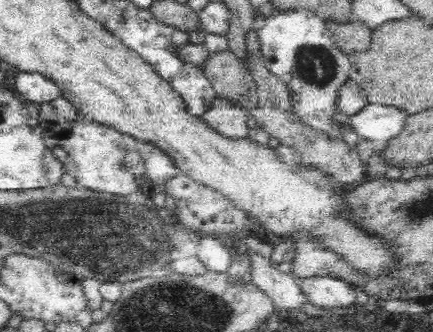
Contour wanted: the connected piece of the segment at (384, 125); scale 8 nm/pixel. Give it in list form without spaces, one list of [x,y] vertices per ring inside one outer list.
[[[368,103],[355,115],[348,117],[348,128],[362,140],[382,144],[399,135],[405,114],[395,106]]]

